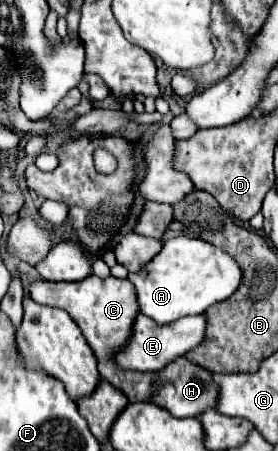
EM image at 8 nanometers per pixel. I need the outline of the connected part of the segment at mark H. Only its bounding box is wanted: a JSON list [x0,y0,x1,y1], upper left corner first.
[152,357,218,417]

